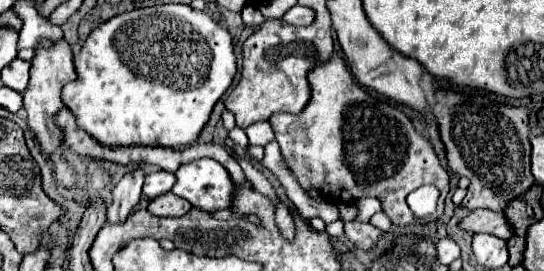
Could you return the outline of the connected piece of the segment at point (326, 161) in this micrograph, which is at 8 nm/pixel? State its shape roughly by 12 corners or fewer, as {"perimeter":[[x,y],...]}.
{"perimeter":[[341,58],[309,74],[301,114],[269,118],[305,192],[405,196],[449,176],[401,106],[367,94]]}

